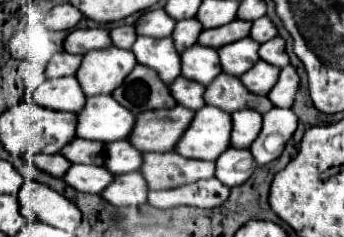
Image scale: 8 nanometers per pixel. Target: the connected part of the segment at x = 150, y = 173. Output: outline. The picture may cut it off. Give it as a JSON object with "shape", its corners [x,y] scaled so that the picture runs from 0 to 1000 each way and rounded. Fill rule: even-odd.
{"shape":[[[424,641],[413,734],[436,802],[512,793],[628,734],[628,692],[605,675],[535,667],[517,641]]]}

